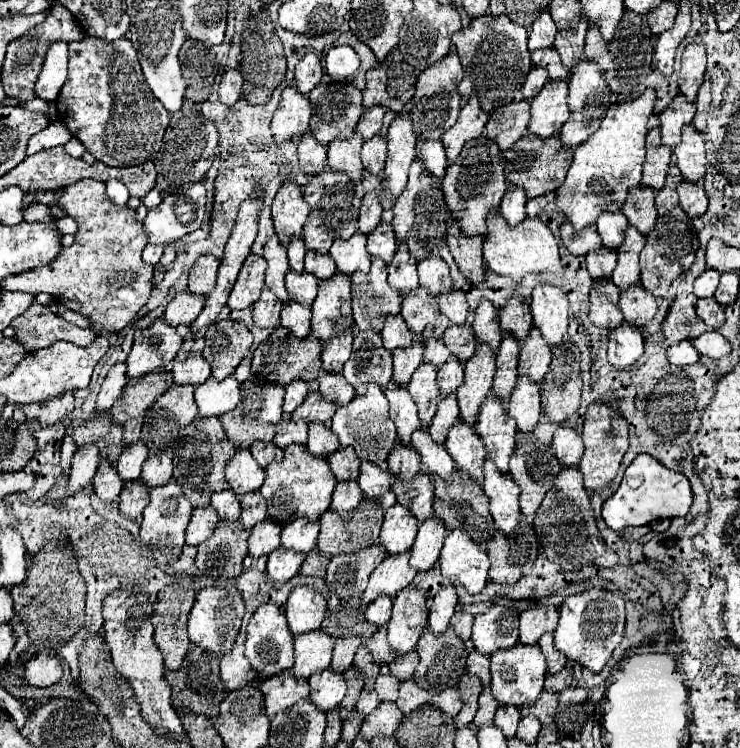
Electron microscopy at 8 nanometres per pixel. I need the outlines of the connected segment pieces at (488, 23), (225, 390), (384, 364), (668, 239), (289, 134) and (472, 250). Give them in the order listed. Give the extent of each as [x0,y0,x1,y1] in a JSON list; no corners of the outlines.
[[453,15,531,113],[195,375,239,417],[341,331,393,395],[641,207,699,299],[271,85,311,145],[447,223,485,285]]

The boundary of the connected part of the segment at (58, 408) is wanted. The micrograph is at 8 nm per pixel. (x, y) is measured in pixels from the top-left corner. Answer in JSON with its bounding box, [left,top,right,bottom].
[23,393,75,425]

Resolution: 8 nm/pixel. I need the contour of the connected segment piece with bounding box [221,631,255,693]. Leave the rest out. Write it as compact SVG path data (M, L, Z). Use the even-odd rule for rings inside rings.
M241 631L237 635L231 653L221 659L221 681L227 693L241 689L255 679L255 673L251 673L251 665L243 653L243 645L245 645L245 633Z

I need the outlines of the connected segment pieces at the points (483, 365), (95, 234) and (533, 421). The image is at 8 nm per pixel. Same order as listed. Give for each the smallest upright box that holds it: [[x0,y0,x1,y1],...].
[[457,345,495,427],[1,179,153,331],[509,377,541,435]]

